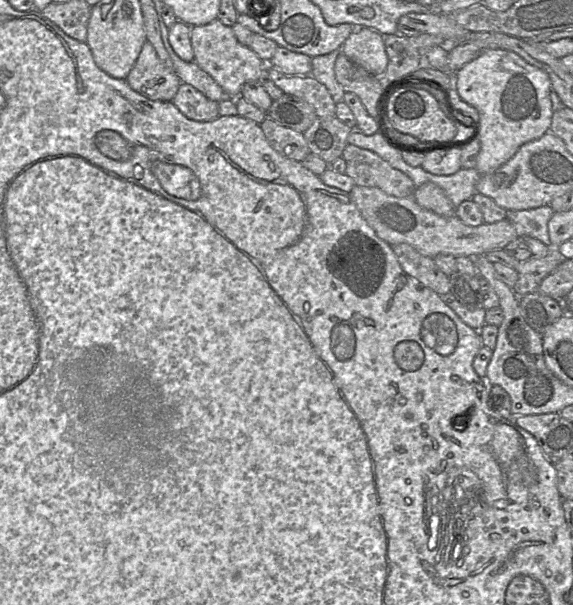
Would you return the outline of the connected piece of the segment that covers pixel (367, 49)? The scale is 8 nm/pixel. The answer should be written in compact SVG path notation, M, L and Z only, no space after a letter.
M364 27L351 32L342 45L342 53L377 77L382 77L388 65L382 34L375 29Z

